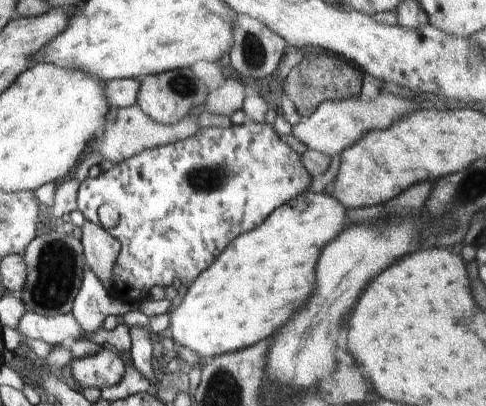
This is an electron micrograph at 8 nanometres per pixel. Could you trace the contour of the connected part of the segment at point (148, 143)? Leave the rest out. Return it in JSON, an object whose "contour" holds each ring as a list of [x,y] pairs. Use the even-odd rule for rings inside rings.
{"contour":[[[138,104],[128,108],[113,110],[110,116],[110,118],[115,120],[112,130],[110,130],[110,132],[104,131],[100,138],[95,138],[91,142],[85,156],[91,156],[93,152],[100,152],[100,156],[102,156],[103,160],[110,160],[110,162],[115,162],[116,164],[137,155],[143,150],[172,144],[173,142],[191,137],[199,130],[199,112],[199,110],[190,112],[185,119],[182,119],[175,125],[163,125],[154,122],[149,116],[146,116]]]}

